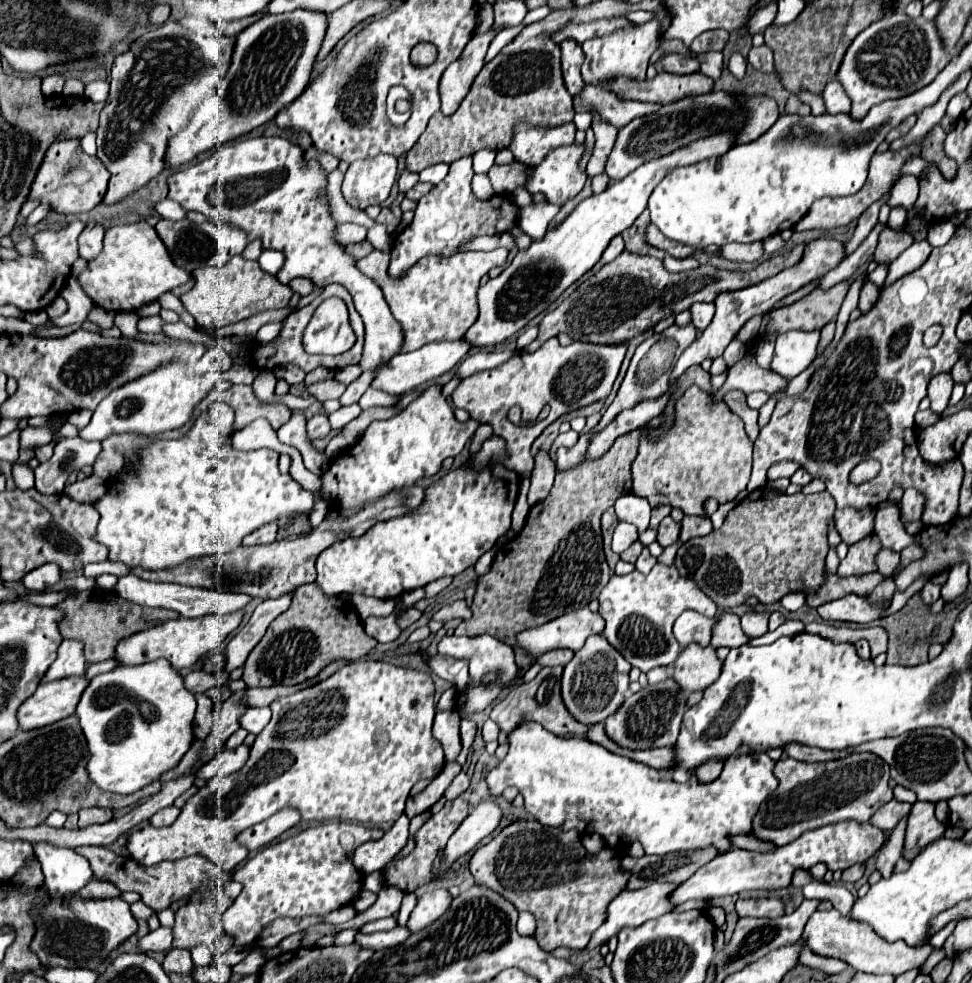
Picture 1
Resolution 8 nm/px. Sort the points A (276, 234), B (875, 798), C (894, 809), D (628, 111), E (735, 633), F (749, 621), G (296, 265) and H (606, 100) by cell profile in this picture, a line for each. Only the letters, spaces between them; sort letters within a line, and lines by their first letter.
A G
B
C
D H
E
F

